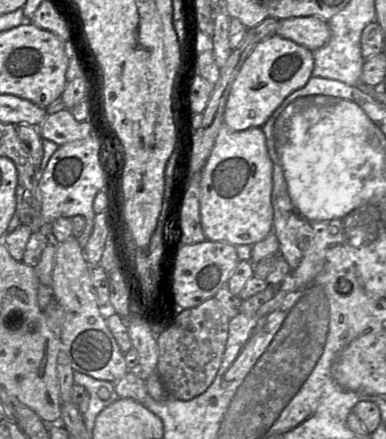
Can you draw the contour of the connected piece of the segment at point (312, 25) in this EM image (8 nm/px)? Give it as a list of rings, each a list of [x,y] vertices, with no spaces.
[[[317,16],[279,20],[275,34],[314,51],[330,38],[328,21]]]

